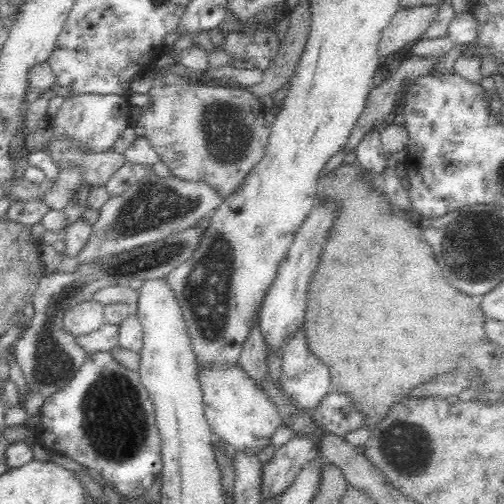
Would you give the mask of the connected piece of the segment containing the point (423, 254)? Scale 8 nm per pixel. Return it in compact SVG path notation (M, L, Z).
M357 162L353 164L342 163L334 170L326 173L324 177L317 179L317 194L330 197L335 202L343 202L343 207L328 238L327 246L324 246L322 257L320 257L320 265L316 268L309 283L306 297L307 305L302 325L304 326L310 351L329 368L333 389L349 398L353 409L364 415L364 422L371 429L381 420L384 420L394 406L402 404L418 386L428 384L430 380L438 378L440 374L446 374L446 372L452 372L452 370L461 370L460 358L464 357L464 352L472 346L484 343L489 339L486 335L486 329L484 329L488 317L481 309L478 298L464 294L447 282L438 261L435 259L432 248L426 243L419 227L414 226L414 224L400 216L394 215L393 209L384 194L378 194L369 184L357 177L357 172L361 170L362 167Z

